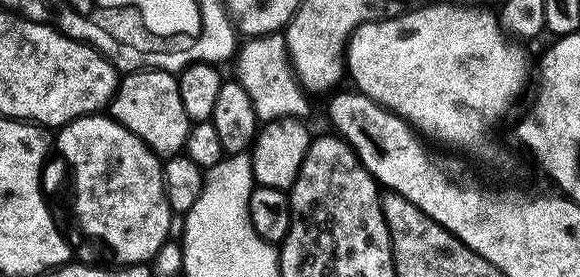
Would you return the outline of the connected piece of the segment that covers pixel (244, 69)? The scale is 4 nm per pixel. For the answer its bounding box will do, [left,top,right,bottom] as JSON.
[234,33,308,123]

